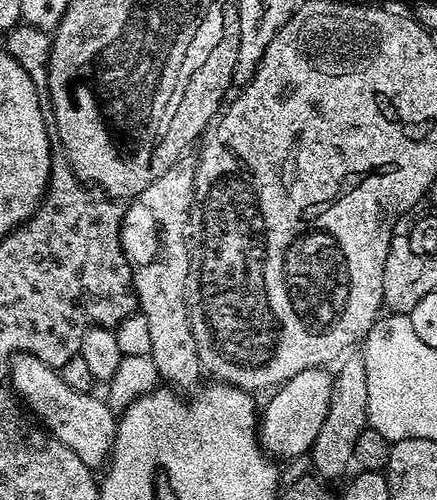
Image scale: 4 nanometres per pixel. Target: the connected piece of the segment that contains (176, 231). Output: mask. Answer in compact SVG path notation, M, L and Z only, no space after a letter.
M179 160L174 165L169 166L164 173L156 180L152 180L152 184L148 184L148 188L144 188L144 192L140 192L125 207L122 216L122 230L119 232L122 241L122 254L126 257L126 263L130 266L130 277L134 288L134 297L136 299L137 309L144 316L144 320L148 320L148 336L152 336L152 344L150 345L150 358L156 364L159 377L168 383L171 387L177 388L179 391L186 392L189 386L194 385L198 380L198 370L200 371L200 349L198 350L198 342L194 339L194 330L190 327L190 310L186 307L186 285L192 282L192 274L190 278L190 246L186 243L186 225L190 222L190 209L195 209L196 198L194 202L194 194L196 195L196 187L194 184L194 172L196 169L193 161Z

